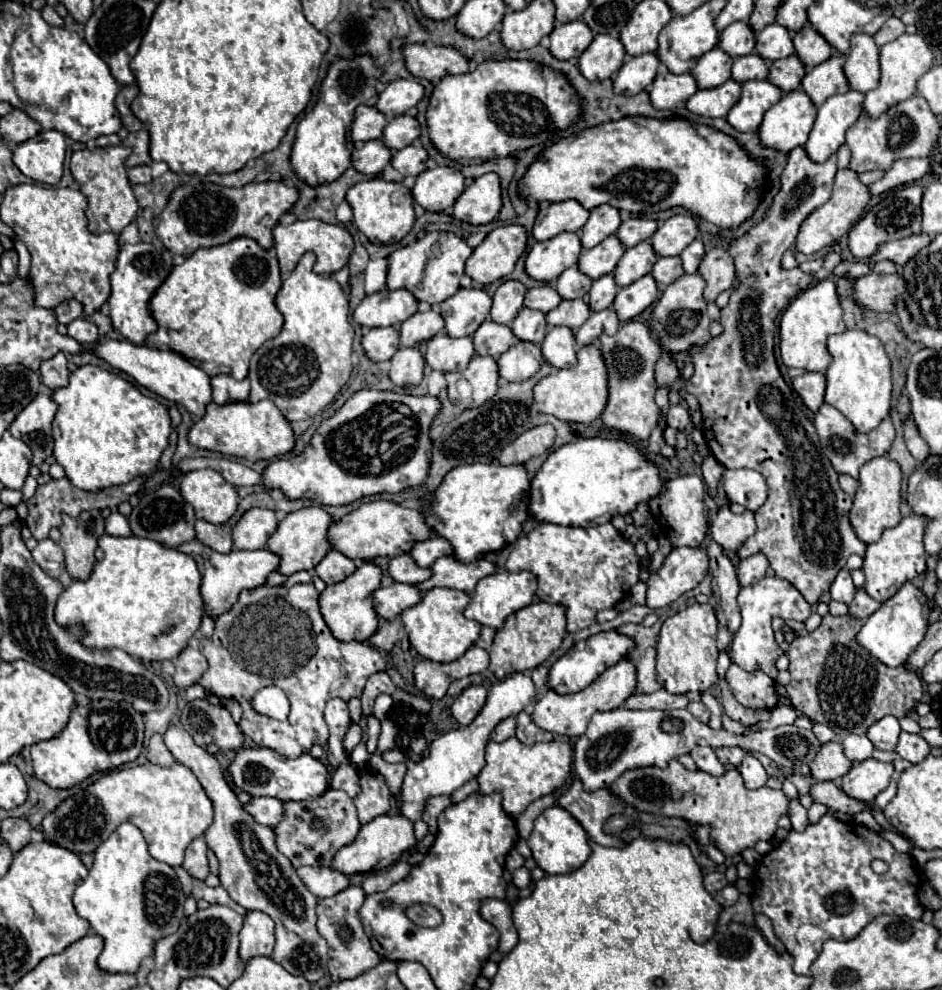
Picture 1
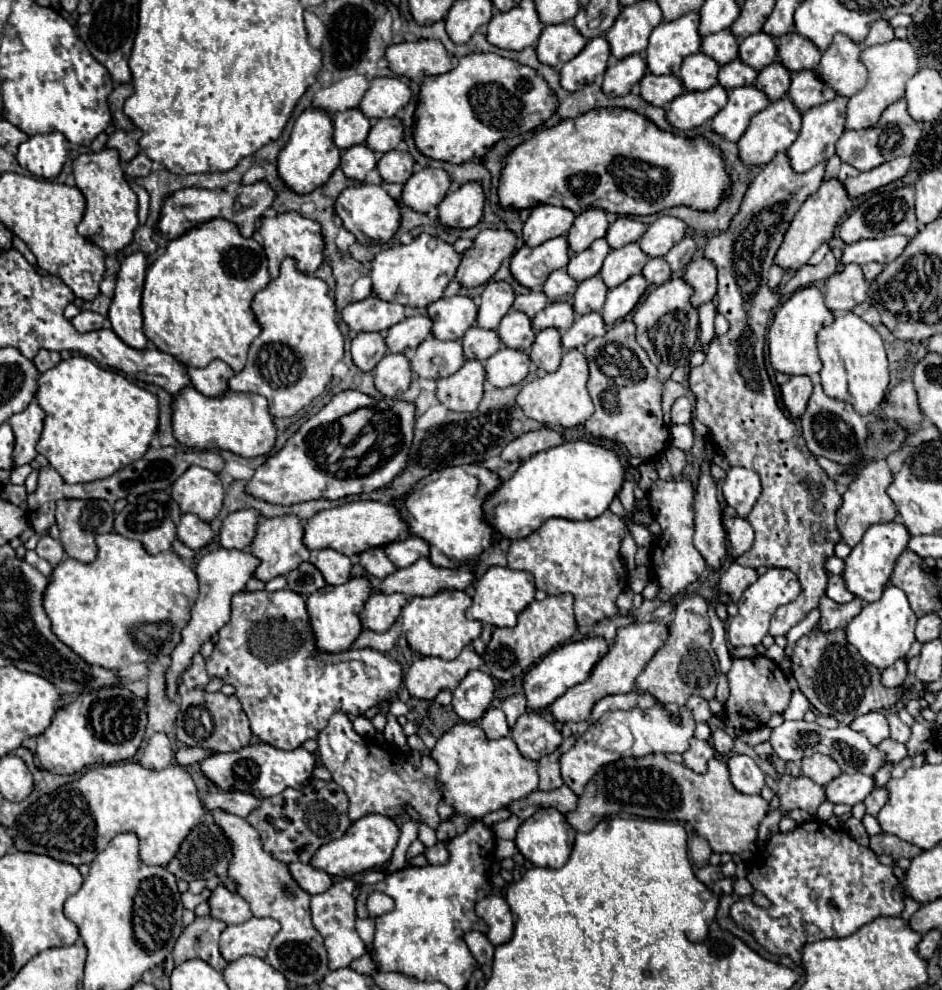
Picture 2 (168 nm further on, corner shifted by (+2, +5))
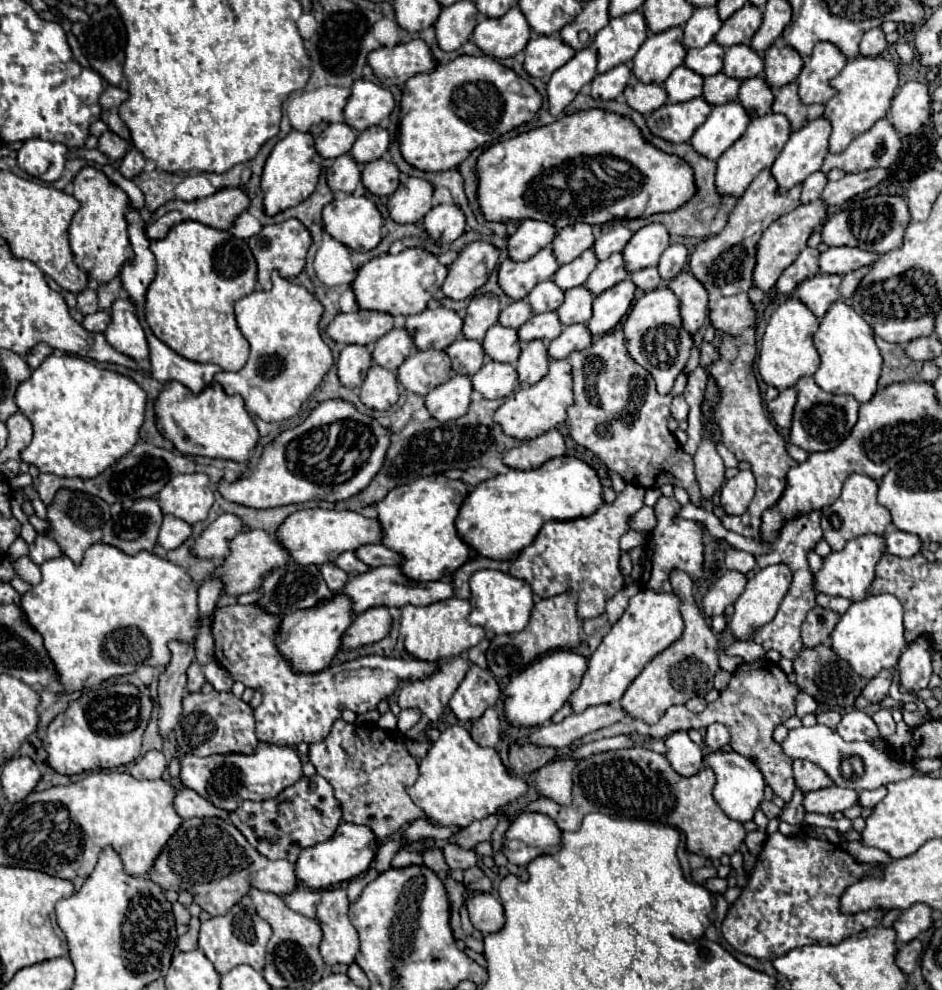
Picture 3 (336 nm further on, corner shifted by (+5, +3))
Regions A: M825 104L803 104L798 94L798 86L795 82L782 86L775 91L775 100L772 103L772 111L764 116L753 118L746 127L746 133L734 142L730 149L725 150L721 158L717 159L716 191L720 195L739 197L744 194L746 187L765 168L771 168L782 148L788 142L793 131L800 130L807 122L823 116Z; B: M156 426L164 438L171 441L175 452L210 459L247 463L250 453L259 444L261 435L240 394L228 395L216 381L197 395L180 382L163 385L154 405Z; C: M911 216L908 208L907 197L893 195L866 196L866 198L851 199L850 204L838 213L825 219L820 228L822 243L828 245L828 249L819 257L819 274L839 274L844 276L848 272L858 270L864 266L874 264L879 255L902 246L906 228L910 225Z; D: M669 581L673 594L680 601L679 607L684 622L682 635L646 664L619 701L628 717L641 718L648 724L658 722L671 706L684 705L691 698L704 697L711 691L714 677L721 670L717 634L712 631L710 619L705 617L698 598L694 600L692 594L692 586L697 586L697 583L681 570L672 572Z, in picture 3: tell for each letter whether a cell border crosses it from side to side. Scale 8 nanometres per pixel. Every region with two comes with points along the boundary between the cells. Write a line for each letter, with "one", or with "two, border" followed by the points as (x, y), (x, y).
A: two, border (772, 111), (782, 113), (789, 122), (792, 131)
B: one
C: two, border (829, 247), (850, 245), (868, 249), (878, 255)
D: one

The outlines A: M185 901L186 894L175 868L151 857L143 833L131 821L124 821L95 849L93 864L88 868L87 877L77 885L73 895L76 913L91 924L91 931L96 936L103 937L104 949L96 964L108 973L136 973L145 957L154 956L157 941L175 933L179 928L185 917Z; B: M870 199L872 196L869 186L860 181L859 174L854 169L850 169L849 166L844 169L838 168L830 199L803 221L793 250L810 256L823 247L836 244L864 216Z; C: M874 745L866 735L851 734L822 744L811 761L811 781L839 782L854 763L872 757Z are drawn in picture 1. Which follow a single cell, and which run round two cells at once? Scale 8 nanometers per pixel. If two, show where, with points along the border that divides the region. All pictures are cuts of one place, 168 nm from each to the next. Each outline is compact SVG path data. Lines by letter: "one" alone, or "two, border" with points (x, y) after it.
A: one
B: one
C: two, border (841, 739), (844, 755), (853, 764)

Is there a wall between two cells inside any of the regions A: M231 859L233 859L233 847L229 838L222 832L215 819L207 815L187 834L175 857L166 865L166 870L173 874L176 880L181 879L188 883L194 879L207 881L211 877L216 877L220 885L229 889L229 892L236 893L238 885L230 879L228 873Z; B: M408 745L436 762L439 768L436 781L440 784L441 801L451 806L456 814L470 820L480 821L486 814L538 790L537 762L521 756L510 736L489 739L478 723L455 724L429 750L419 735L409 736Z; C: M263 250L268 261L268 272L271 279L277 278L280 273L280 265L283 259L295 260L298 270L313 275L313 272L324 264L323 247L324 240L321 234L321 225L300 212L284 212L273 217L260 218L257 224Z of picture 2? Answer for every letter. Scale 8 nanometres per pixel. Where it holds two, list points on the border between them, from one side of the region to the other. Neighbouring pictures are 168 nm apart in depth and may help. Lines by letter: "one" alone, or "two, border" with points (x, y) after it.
A: one
B: one
C: one

